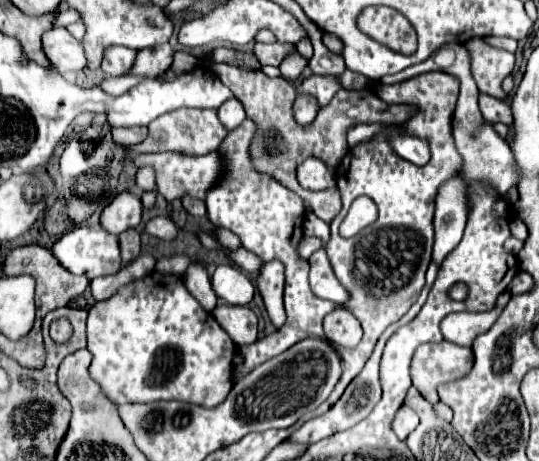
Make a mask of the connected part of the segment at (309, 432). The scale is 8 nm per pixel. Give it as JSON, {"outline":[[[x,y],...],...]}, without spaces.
{"outline":[[[426,276],[426,286],[424,286],[420,298],[412,304],[412,308],[408,310],[408,314],[404,314],[396,324],[392,324],[392,326],[388,326],[388,328],[384,330],[384,334],[380,336],[380,340],[378,340],[378,344],[376,344],[376,348],[374,348],[374,352],[372,352],[372,356],[370,356],[370,360],[368,360],[366,366],[364,366],[364,370],[348,384],[346,392],[344,392],[342,398],[330,408],[330,412],[326,412],[326,414],[322,414],[322,416],[318,416],[318,418],[312,418],[312,420],[308,420],[308,422],[304,422],[304,424],[290,436],[290,440],[302,442],[302,444],[314,444],[314,442],[318,442],[318,440],[322,440],[322,438],[326,438],[326,436],[330,436],[330,434],[336,434],[336,432],[342,432],[342,430],[348,430],[348,428],[356,426],[360,420],[364,420],[364,418],[374,410],[374,406],[376,406],[376,404],[380,402],[380,398],[382,398],[382,388],[380,388],[380,378],[378,378],[378,366],[380,366],[380,358],[382,358],[384,344],[386,344],[386,340],[388,340],[400,326],[408,324],[408,322],[420,312],[420,308],[422,308],[422,304],[426,302],[426,296],[428,296],[432,284],[434,284],[434,278]]]}

